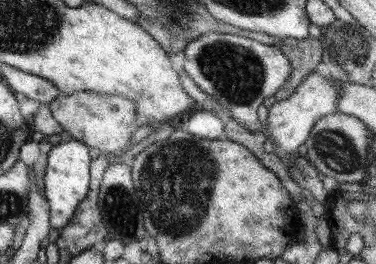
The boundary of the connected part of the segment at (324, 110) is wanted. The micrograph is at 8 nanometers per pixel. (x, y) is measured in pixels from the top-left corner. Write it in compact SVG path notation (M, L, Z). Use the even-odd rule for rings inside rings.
M319 69L307 74L290 97L274 102L268 108L266 119L268 127L265 130L273 139L275 146L283 149L285 154L296 152L298 145L305 143L312 132L313 125L320 118L337 113L339 91L341 91L339 81L328 77L322 69Z

